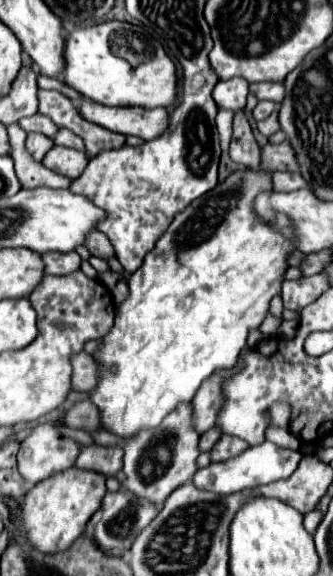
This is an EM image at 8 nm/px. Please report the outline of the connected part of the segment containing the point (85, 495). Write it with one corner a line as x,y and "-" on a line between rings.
68,468
68,472
56,472
48,480
36,484
24,498
22,520
28,532
28,540
40,552
52,554
68,548
86,528
88,520
100,508
106,494
106,476
98,472
88,472
82,468

